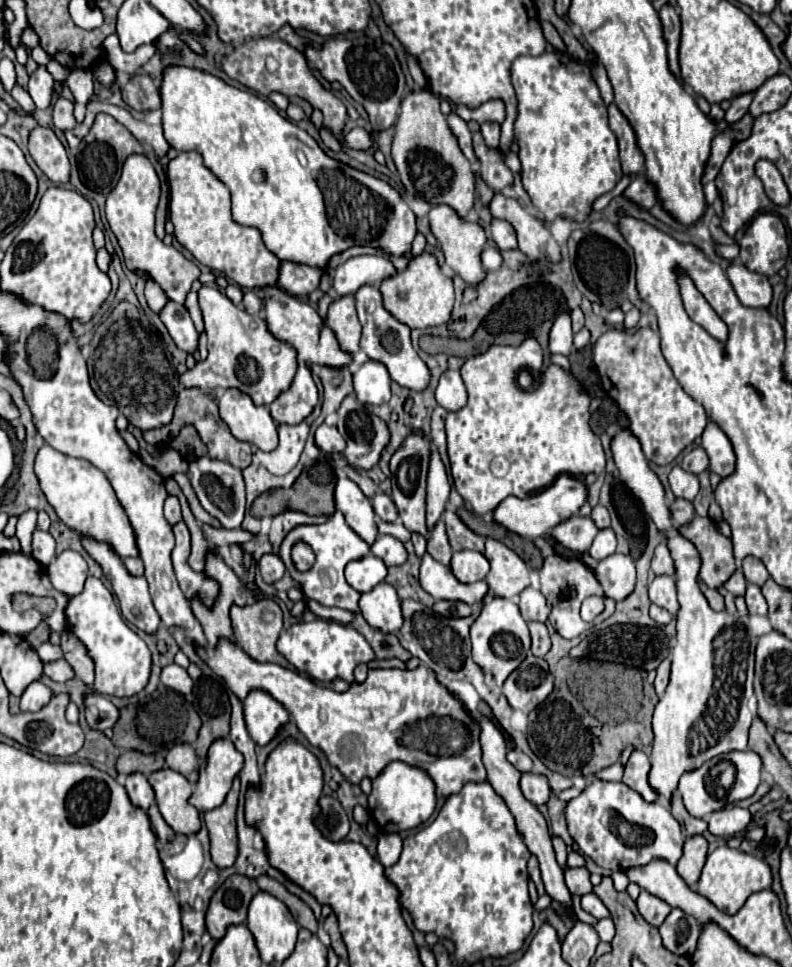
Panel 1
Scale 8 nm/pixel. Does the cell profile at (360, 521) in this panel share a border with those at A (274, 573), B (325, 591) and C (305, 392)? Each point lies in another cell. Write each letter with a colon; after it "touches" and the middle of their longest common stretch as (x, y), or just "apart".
A: apart
B: touches (352, 528)
C: apart

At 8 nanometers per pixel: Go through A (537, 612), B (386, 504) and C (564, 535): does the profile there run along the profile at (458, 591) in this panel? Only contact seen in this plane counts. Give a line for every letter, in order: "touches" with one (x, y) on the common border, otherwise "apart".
A: apart
B: apart
C: apart

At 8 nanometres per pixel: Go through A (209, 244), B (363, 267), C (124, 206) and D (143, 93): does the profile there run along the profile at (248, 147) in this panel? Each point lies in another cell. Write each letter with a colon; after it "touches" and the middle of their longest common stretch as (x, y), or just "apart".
A: touches (230, 203)
B: touches (382, 253)
C: apart
D: touches (160, 97)

